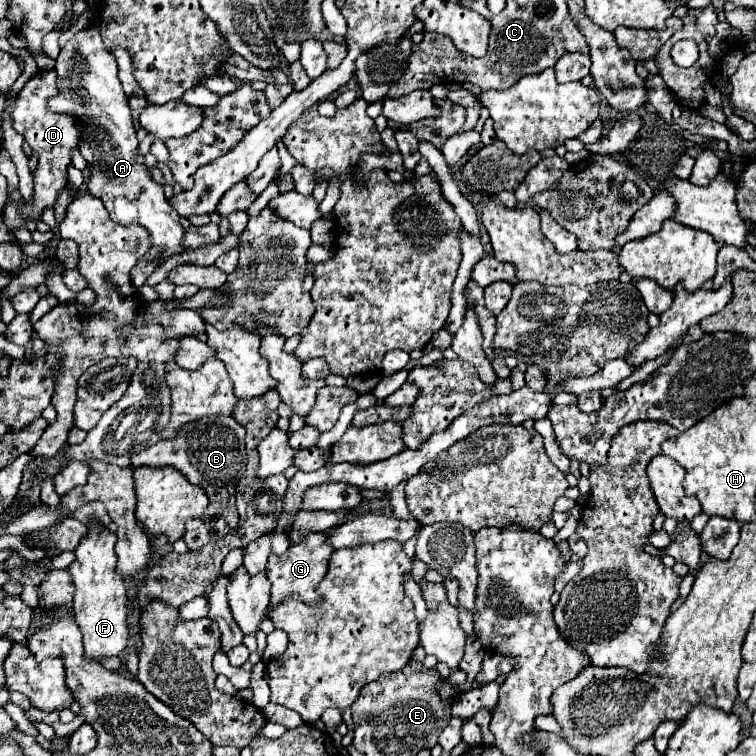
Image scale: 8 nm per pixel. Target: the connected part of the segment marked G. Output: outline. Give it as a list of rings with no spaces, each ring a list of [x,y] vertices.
[[[308,534],[304,538],[304,542],[292,544],[284,554],[270,556],[270,562],[268,562],[268,578],[272,582],[270,608],[276,608],[282,602],[282,598],[290,592],[300,594],[306,604],[316,606],[320,602],[320,598],[316,594],[316,586],[326,576],[328,560],[330,560],[330,554],[334,552],[334,548],[330,544],[326,544],[326,538],[328,538],[328,534]]]

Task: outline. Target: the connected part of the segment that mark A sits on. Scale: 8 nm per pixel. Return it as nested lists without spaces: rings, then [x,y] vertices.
[[[84,28],[66,42],[66,46],[60,50],[60,56],[56,58],[56,74],[58,94],[48,98],[48,110],[74,116],[78,126],[82,126],[78,150],[90,170],[90,194],[104,202],[114,222],[144,226],[152,236],[152,244],[164,248],[162,262],[168,256],[182,252],[180,240],[184,228],[178,222],[180,216],[174,214],[174,208],[164,196],[164,188],[152,180],[152,174],[144,164],[144,156],[138,154],[138,140],[134,122],[130,118],[128,96],[124,94],[118,80],[118,64],[114,54],[104,50],[98,28]]]

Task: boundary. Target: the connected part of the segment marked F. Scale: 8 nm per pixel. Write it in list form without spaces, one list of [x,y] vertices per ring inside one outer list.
[[[100,524],[90,526],[88,536],[74,550],[76,562],[70,566],[74,578],[74,620],[82,630],[84,656],[90,660],[104,660],[108,656],[122,656],[128,646],[128,610],[126,610],[126,586],[120,574],[116,574],[116,534],[110,534],[108,528]]]

